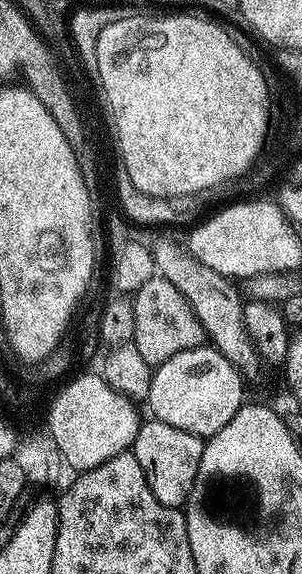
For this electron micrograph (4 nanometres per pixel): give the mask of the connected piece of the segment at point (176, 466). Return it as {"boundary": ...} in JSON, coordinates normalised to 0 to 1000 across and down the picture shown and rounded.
{"boundary":[[[520,732],[474,733],[457,746],[457,758],[437,779],[464,815],[477,815],[477,836],[503,850],[503,864],[546,882],[613,883],[662,815],[662,794],[675,775],[672,765],[636,753],[606,753]]]}

